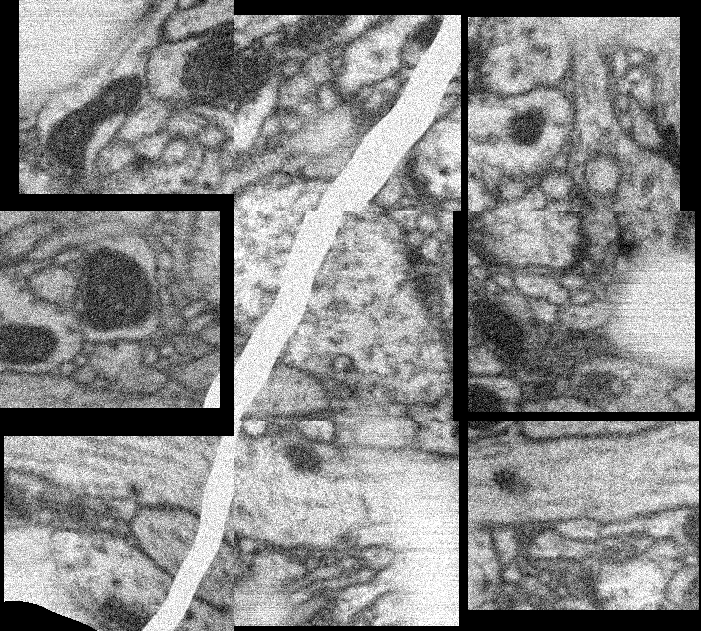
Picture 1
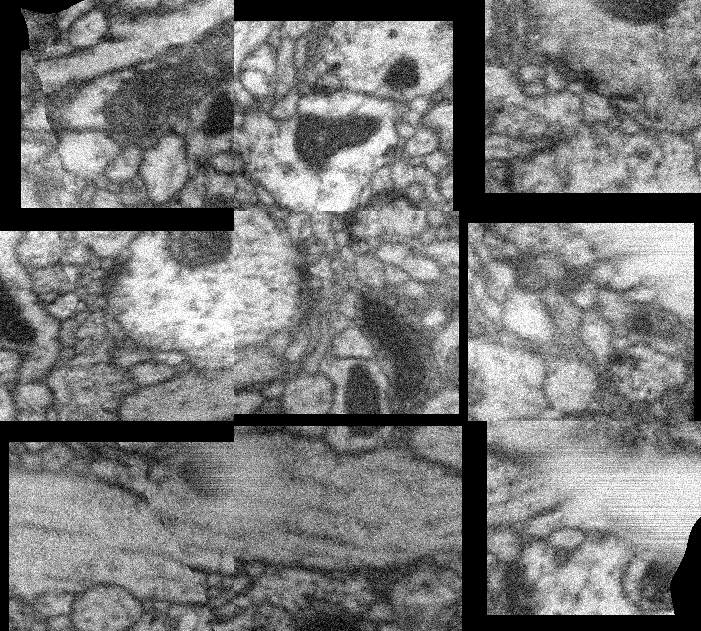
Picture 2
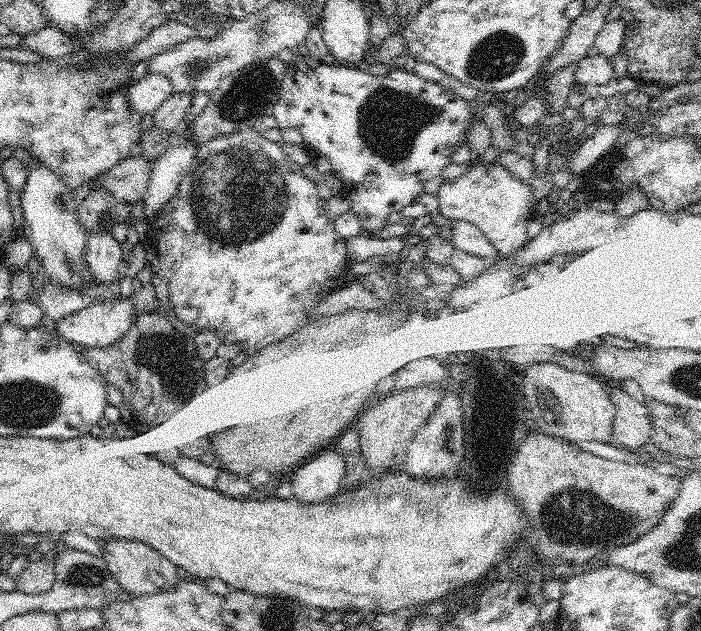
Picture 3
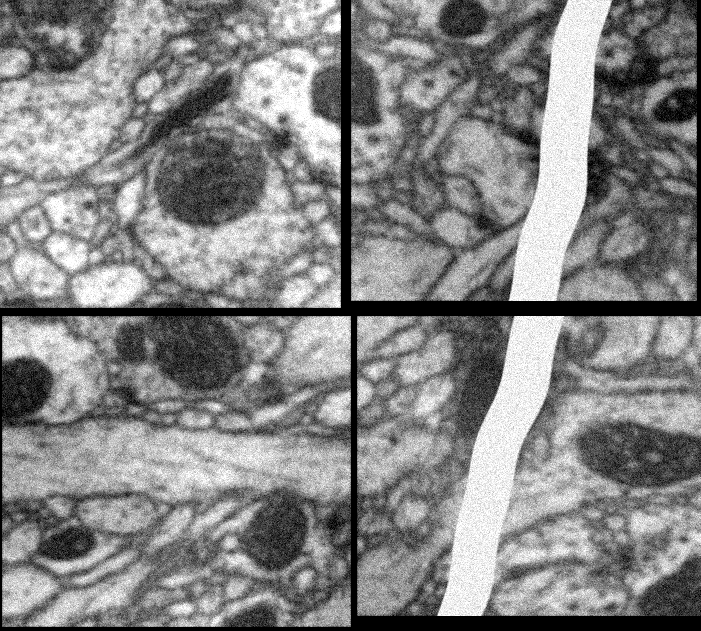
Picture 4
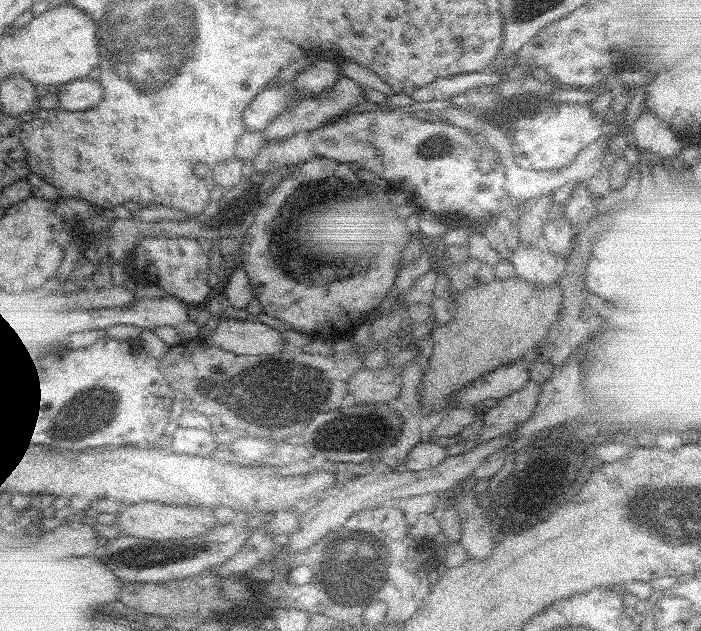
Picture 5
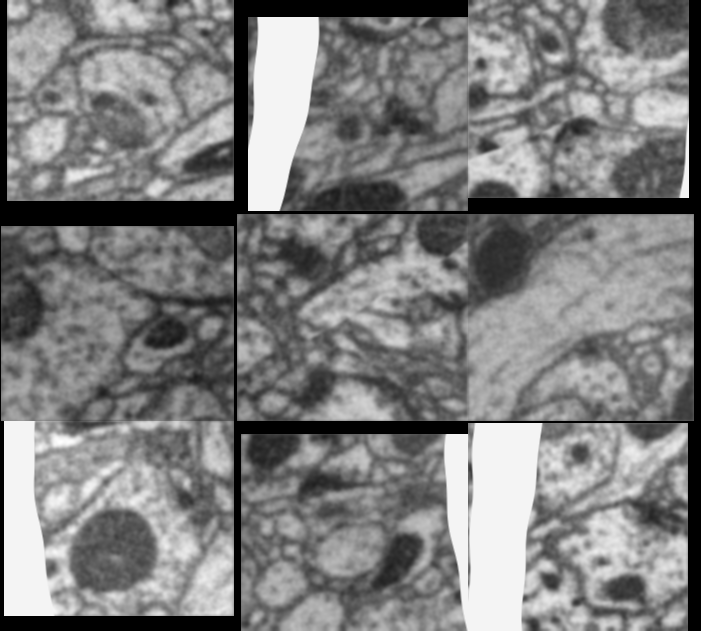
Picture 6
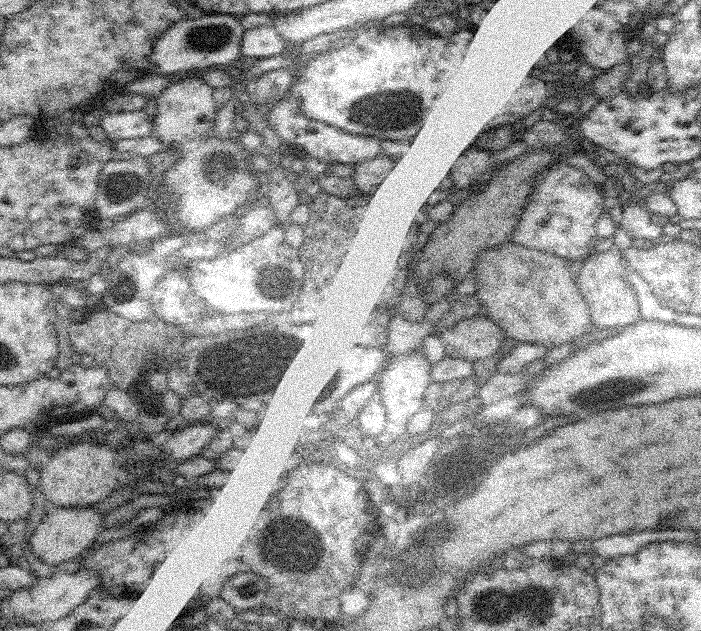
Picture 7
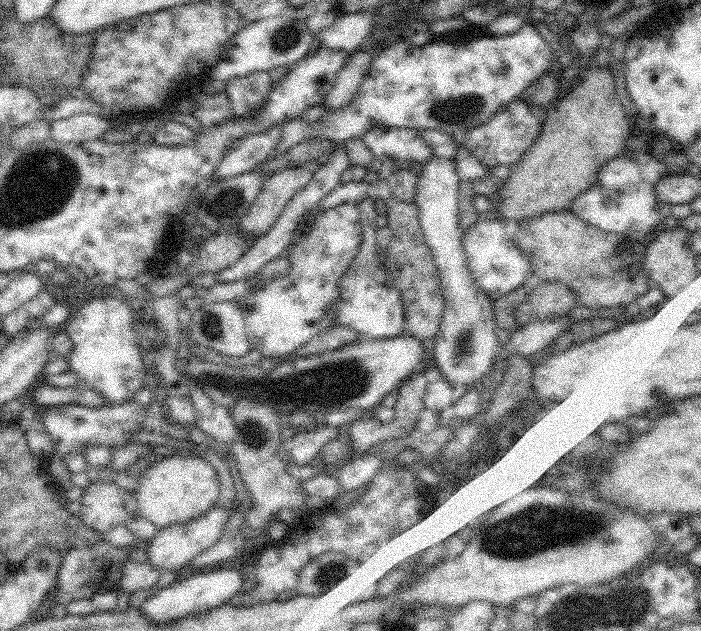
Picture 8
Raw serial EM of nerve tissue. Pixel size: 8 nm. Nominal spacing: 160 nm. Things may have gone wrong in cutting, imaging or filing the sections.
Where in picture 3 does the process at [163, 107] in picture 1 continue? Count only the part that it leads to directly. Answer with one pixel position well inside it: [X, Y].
[145, 99]

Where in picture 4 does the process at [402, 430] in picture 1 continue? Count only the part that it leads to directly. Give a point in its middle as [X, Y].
[438, 354]

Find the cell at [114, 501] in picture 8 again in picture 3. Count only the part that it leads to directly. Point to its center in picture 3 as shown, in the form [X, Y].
[39, 577]

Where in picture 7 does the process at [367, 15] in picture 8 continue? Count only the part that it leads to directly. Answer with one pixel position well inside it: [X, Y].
[261, 42]

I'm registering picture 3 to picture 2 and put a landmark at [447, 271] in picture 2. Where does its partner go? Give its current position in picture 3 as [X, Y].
[535, 267]

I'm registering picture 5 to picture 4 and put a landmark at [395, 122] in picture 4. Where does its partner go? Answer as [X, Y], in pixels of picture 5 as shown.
[514, 176]

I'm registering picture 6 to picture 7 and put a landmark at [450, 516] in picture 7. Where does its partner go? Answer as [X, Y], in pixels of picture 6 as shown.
[492, 314]

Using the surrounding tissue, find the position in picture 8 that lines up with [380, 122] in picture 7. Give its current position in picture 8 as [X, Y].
[455, 123]

